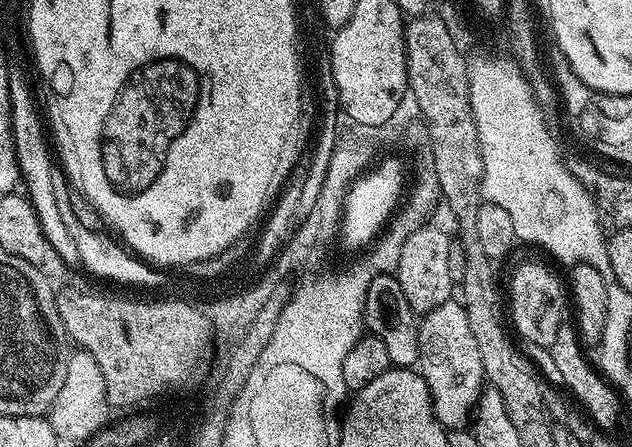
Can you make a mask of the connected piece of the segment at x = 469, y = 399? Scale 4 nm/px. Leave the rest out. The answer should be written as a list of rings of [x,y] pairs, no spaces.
[[[453,299],[442,303],[442,307],[434,307],[434,311],[423,314],[418,324],[418,359],[416,365],[422,379],[426,379],[426,387],[430,387],[430,399],[434,407],[434,415],[439,419],[445,430],[463,429],[473,416],[476,401],[486,388],[486,378],[482,367],[482,354],[478,352],[478,343],[470,327],[470,319],[466,315],[463,304]]]

